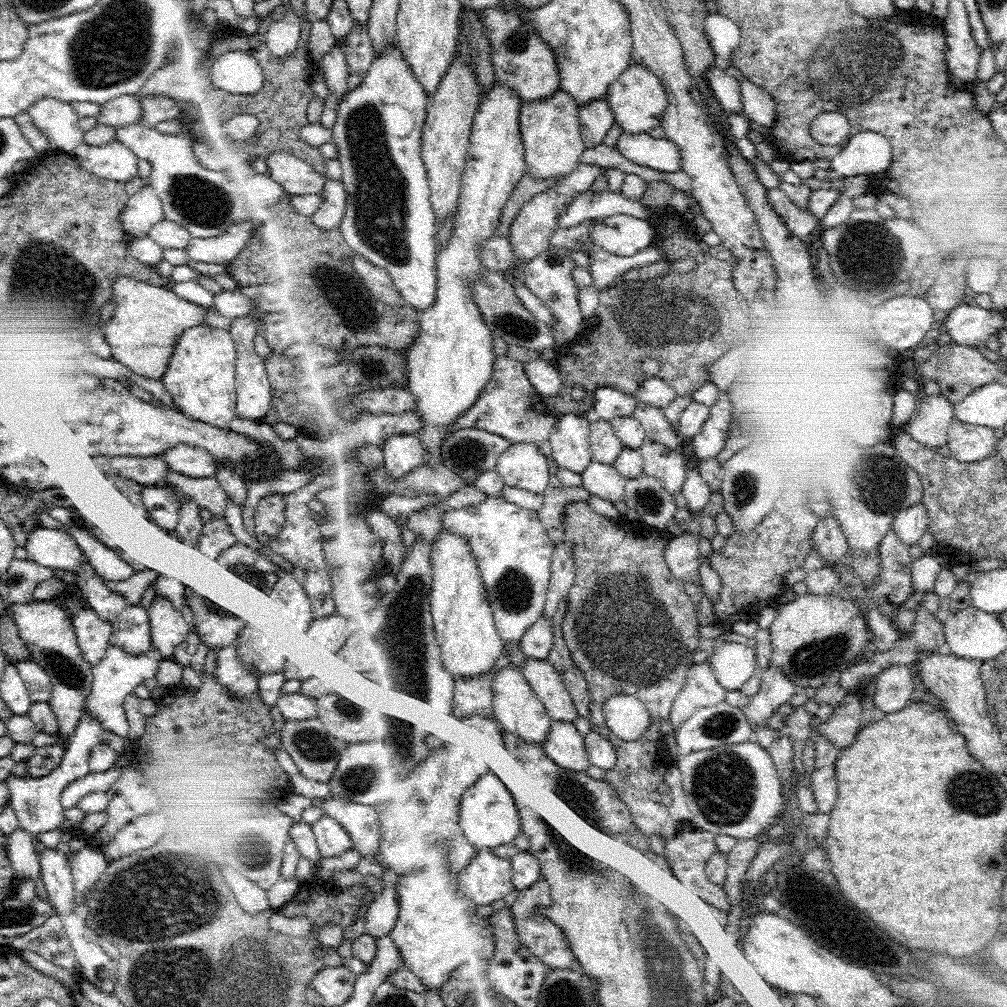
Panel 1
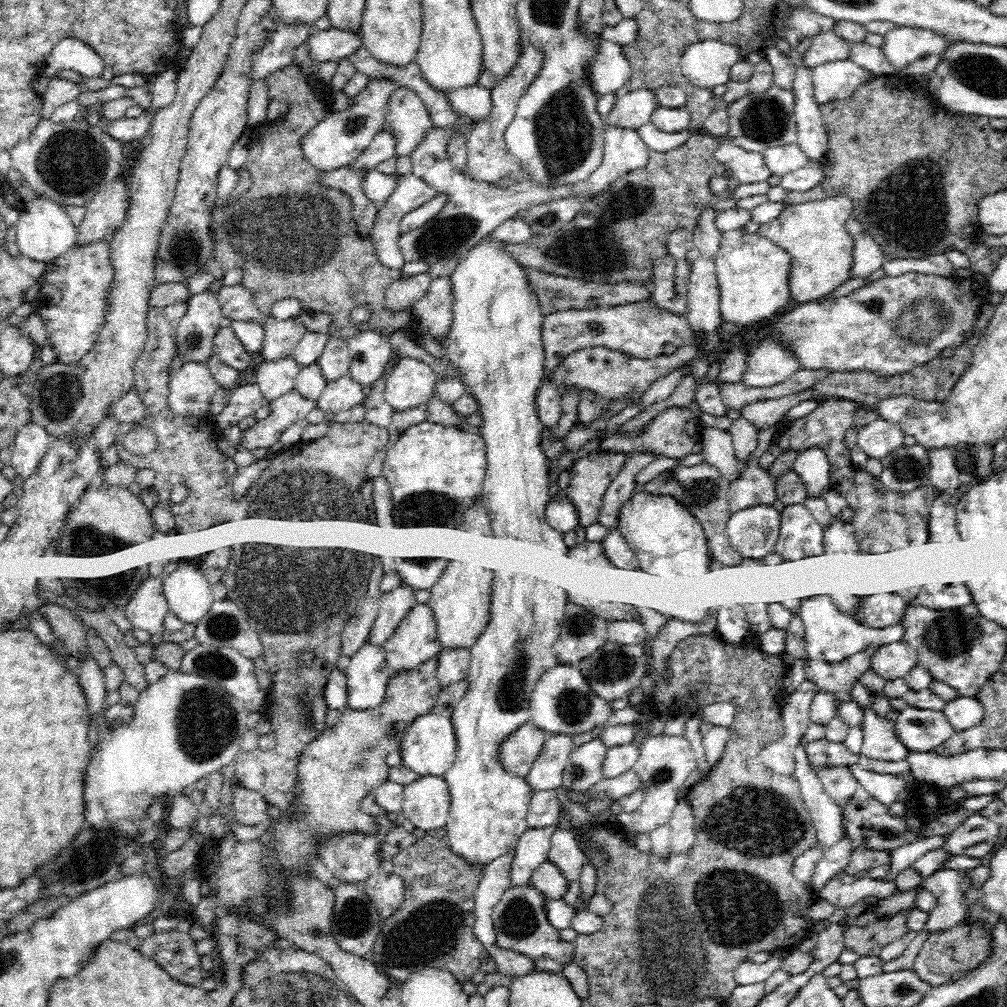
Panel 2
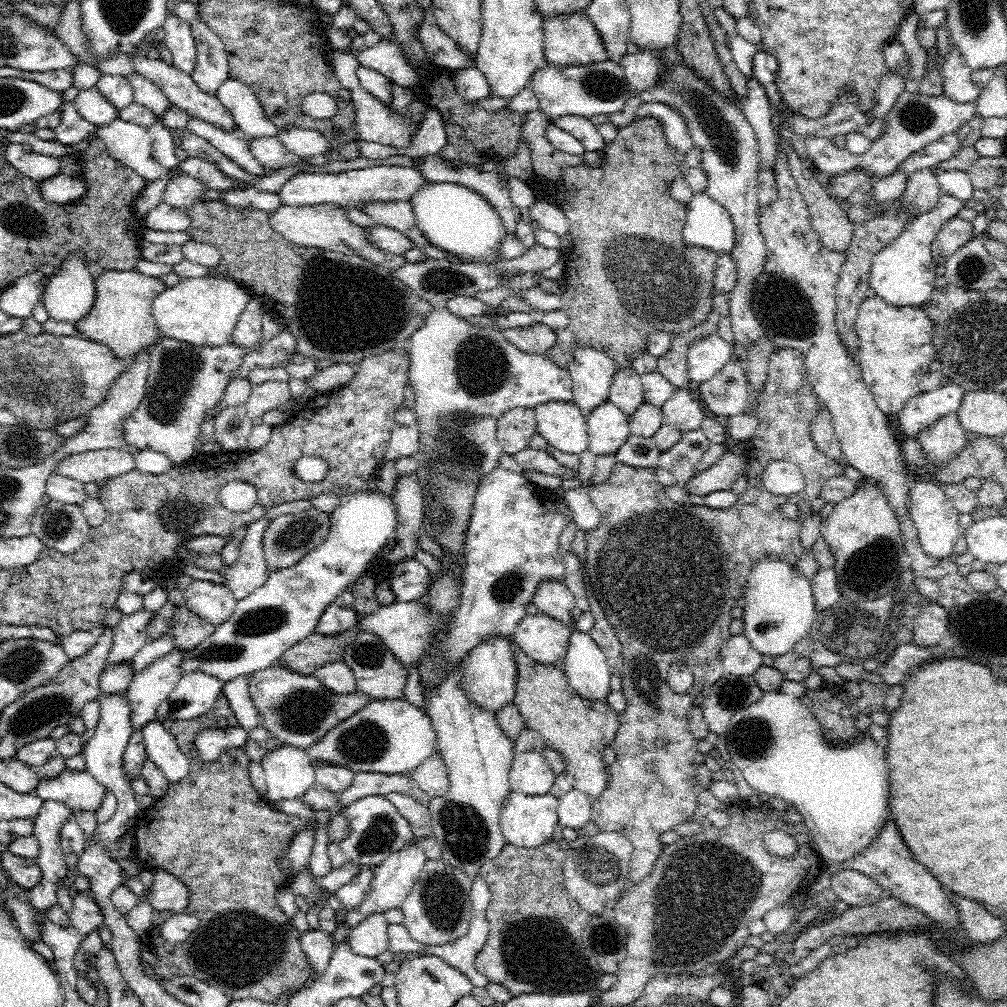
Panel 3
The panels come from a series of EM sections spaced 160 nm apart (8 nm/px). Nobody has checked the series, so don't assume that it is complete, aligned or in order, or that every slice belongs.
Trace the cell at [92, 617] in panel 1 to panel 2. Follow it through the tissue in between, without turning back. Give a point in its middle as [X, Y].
[840, 549]

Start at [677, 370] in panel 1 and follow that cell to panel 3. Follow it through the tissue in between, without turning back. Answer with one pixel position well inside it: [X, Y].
[628, 248]

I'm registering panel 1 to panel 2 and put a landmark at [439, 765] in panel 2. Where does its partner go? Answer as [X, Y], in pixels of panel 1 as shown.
[474, 834]

